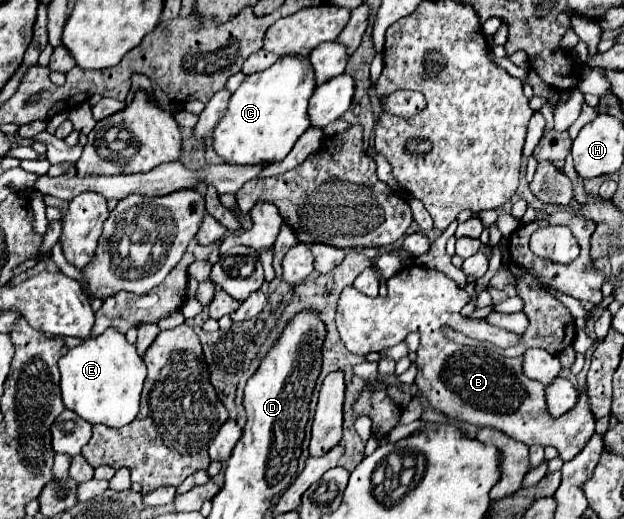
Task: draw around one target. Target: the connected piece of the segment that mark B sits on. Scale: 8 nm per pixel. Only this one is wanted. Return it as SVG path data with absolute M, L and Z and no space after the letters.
M409 265L387 281L387 297L383 299L365 297L355 287L343 289L335 319L341 341L355 355L393 347L401 343L409 331L417 331L421 335L421 343L415 361L419 369L415 385L435 411L449 419L473 423L477 427L499 429L527 445L553 445L563 461L573 459L595 431L595 417L591 415L587 391L579 395L579 403L569 413L555 419L547 413L543 385L523 375L523 355L513 359L477 357L473 347L445 341L441 327L451 325L453 329L491 345L519 343L517 333L495 327L485 319L461 315L461 307L465 307L465 303L469 303L469 295L461 291L451 277L437 269Z

